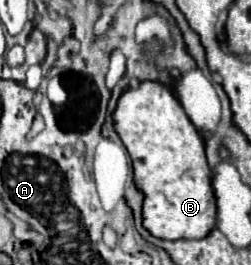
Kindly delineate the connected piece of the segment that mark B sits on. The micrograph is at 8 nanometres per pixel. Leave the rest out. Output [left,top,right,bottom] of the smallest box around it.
[113,82,215,240]

